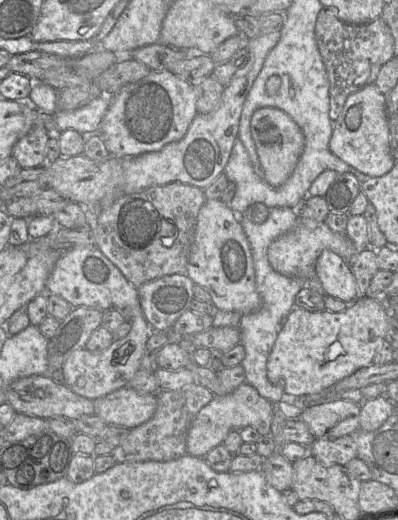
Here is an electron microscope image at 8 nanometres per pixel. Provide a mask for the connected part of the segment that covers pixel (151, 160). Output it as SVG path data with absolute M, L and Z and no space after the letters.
M273 31L252 39L245 39L244 44L252 56L252 66L248 71L236 74L225 86L218 107L209 114L197 115L186 135L179 141L171 143L156 152L126 158L123 160L122 174L118 183L104 197L93 205L95 218L124 195L139 193L153 186L180 182L202 190L209 187L224 172L235 140L238 138L240 117L245 99L264 64L270 50L280 39L280 31Z

